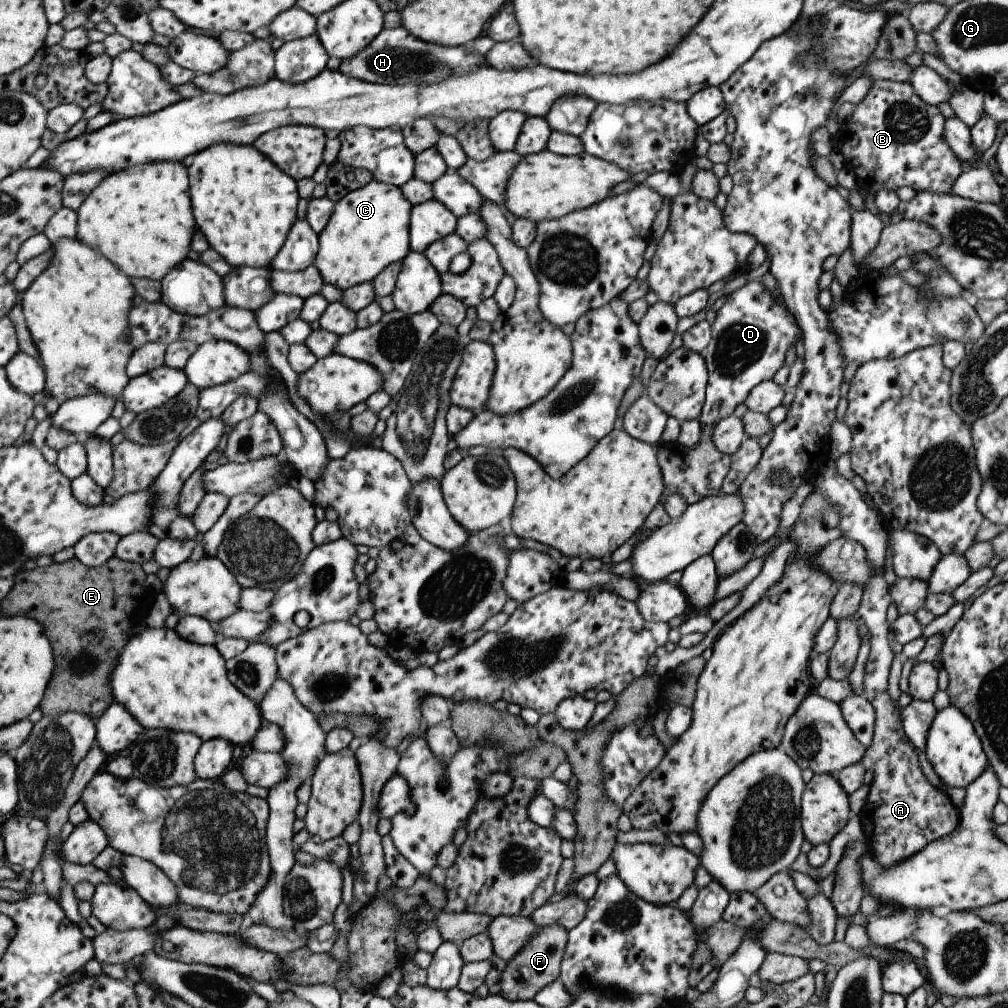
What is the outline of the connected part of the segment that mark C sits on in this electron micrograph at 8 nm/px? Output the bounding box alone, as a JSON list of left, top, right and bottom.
[313,179,412,291]

